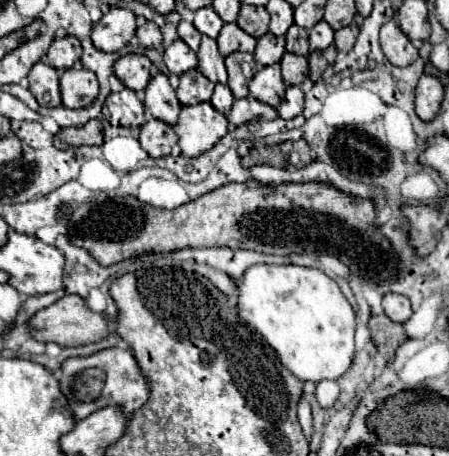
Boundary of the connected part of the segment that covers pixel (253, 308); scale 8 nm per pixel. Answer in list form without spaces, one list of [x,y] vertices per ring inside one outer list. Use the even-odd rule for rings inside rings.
[[[253,265],[241,277],[239,315],[277,351],[281,363],[301,381],[339,379],[353,361],[355,311],[339,285],[319,269],[297,265]]]

